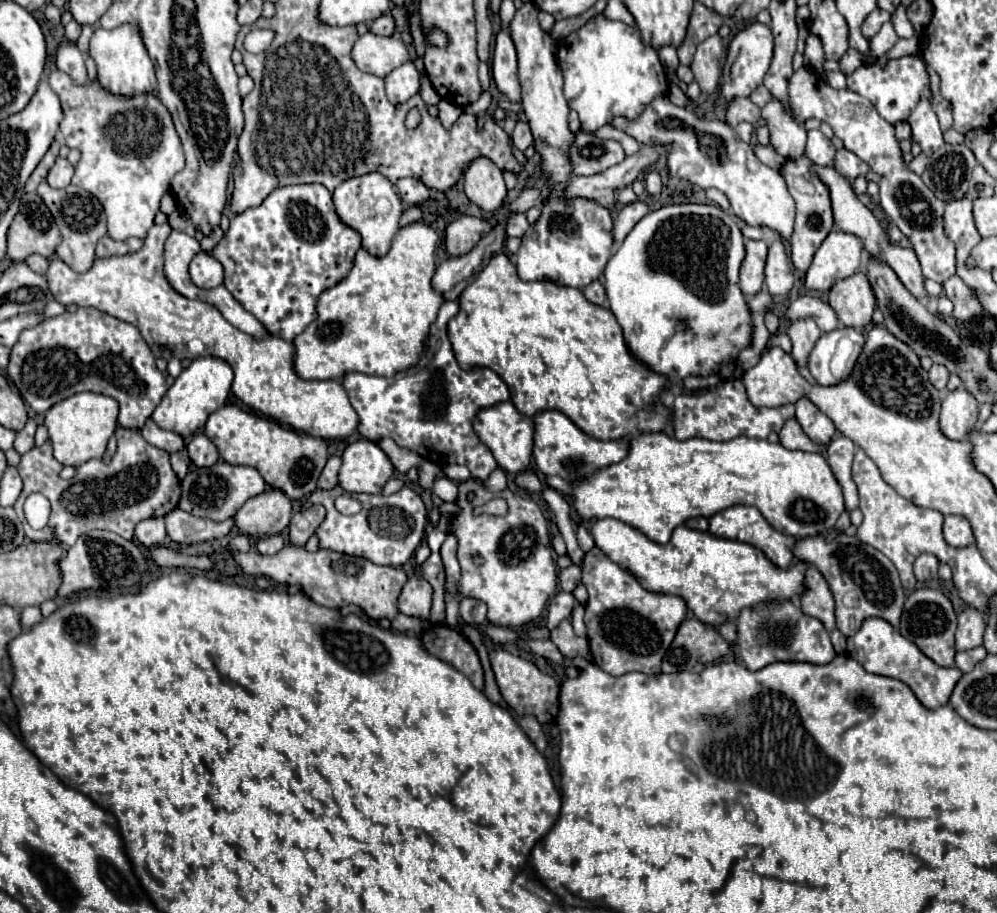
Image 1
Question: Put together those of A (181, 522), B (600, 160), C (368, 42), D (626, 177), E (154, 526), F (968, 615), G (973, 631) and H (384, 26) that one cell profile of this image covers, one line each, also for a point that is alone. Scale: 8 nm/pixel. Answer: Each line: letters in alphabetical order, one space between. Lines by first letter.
A
B
C
D
E
F G
H

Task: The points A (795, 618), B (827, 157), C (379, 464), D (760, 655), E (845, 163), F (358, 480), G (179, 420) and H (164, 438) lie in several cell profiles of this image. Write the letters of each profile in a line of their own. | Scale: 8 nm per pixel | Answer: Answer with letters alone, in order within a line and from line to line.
A D
B
C F
E
G
H

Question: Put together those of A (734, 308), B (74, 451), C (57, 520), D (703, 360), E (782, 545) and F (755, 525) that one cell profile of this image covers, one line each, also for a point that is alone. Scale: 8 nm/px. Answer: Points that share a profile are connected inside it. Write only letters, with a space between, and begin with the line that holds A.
A D
B
C
E F

